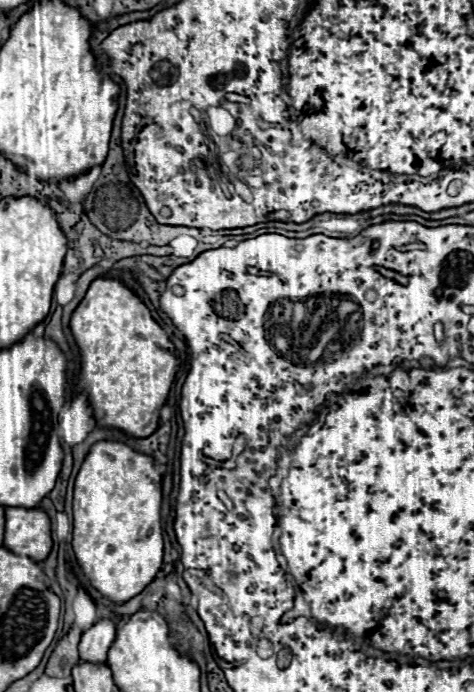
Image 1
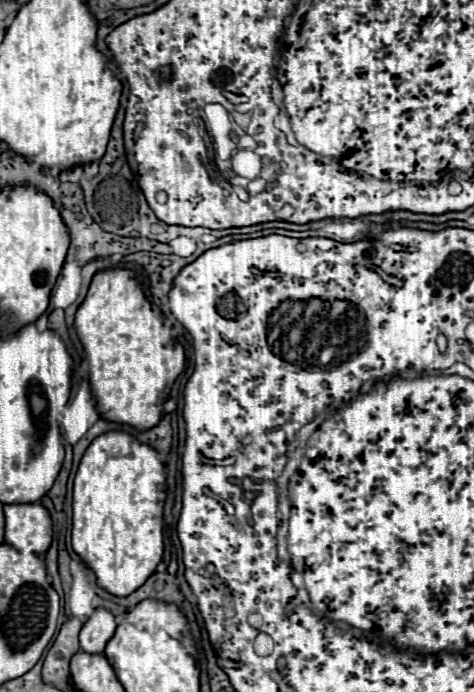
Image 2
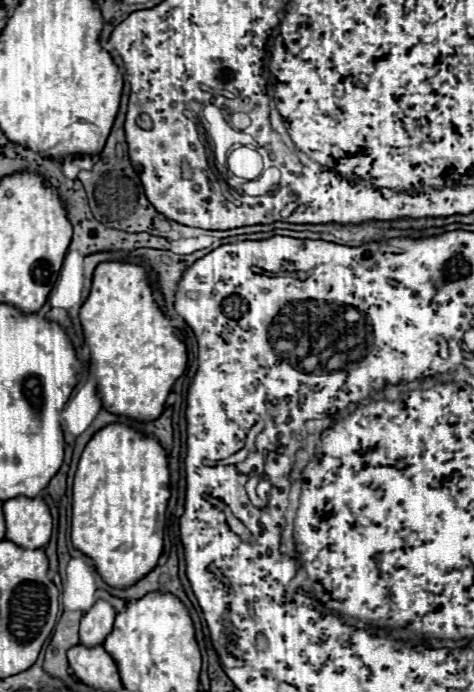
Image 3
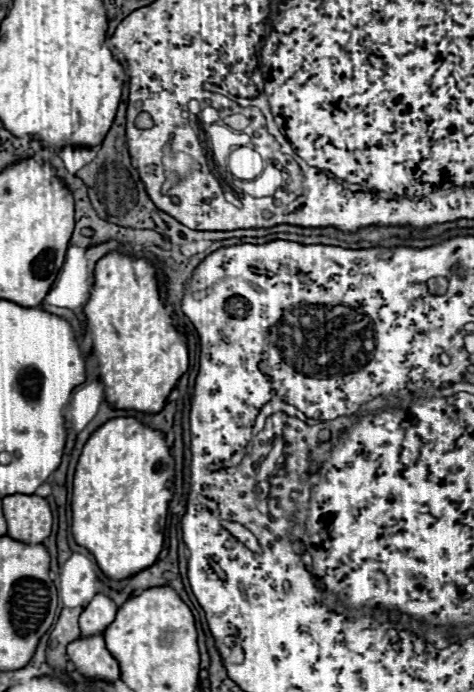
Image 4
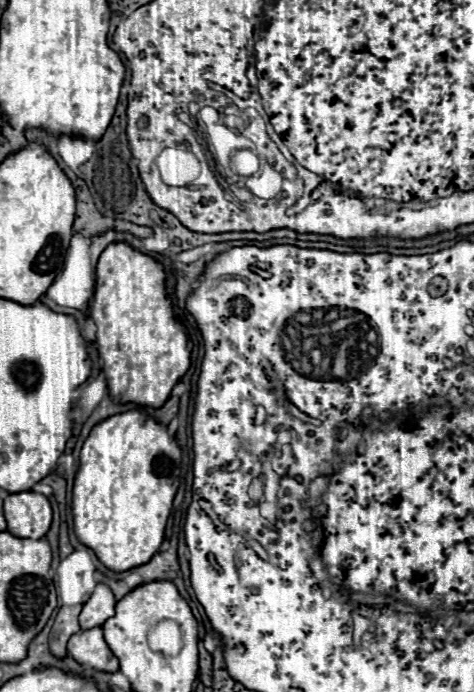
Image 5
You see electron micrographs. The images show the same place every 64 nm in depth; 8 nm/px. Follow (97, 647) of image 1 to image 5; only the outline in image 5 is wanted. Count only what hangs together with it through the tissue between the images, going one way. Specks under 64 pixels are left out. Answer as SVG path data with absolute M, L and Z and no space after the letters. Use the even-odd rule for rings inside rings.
M96 584L90 600L84 604L82 612L80 612L80 626L82 630L90 630L94 626L102 626L102 622L106 622L106 618L114 616L114 594L110 592L110 588L106 584Z

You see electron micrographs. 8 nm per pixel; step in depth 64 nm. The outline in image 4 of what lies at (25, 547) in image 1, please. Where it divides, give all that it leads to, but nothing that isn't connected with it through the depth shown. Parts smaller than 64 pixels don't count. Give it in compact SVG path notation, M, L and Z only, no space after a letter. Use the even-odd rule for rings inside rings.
M6 496L4 516L8 522L8 536L18 542L42 544L50 536L52 512L48 502L40 496Z

